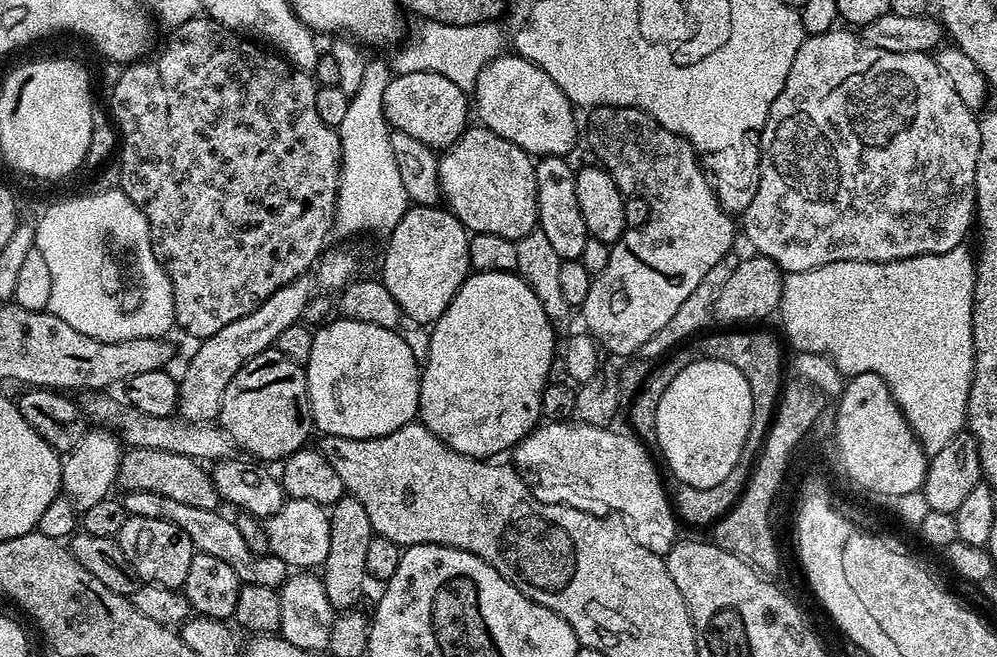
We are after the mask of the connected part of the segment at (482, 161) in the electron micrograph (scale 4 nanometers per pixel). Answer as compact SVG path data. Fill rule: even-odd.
M469 126L438 161L436 173L440 179L440 195L443 203L449 212L454 213L464 223L469 233L502 234L502 238L517 241L537 227L536 165L533 157L518 146L514 146L514 142L498 138L498 134L483 126Z

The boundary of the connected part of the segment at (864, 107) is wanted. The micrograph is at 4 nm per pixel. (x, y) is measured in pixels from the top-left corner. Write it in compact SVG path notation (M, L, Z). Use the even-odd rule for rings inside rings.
M833 30L826 34L808 36L794 54L794 66L790 66L790 74L786 74L786 86L782 86L782 94L774 98L770 106L770 114L759 133L760 149L760 181L758 194L754 194L754 202L742 213L742 236L753 244L755 251L761 256L770 258L779 266L781 273L814 270L818 266L826 266L830 262L846 262L847 260L869 260L870 262L890 262L905 260L922 254L942 254L946 250L954 250L965 243L968 231L974 228L976 215L976 183L974 174L978 166L978 150L980 149L980 122L977 113L958 98L954 86L938 70L935 59L926 52L910 54L894 54L890 50L880 50L865 44L855 31Z

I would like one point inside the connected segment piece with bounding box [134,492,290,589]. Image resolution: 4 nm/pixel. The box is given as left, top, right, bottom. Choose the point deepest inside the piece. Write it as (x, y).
(210, 532)

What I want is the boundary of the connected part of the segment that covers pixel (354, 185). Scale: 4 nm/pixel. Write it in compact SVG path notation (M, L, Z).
M369 59L366 63L366 74L362 74L362 86L348 101L346 115L339 126L340 134L340 185L336 191L335 227L340 228L344 236L356 236L363 228L377 232L380 238L387 237L389 232L398 226L398 222L408 213L410 201L406 189L402 186L402 177L398 175L398 162L390 151L390 131L388 121L384 118L384 95L386 86L393 78L389 61Z

